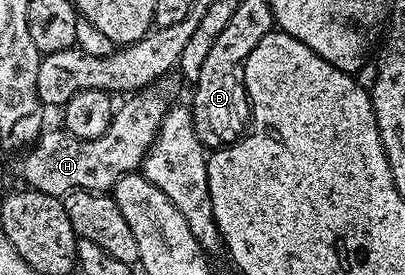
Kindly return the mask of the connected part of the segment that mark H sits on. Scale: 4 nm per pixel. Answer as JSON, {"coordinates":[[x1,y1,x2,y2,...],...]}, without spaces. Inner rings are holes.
{"coordinates":[[154,89,129,96,126,104,119,106,114,113,114,120,100,137,81,139,71,131,43,130,38,140,29,148,22,159,22,179,27,188,65,197,72,191,109,192,120,181,122,175,133,175,139,170,158,135,160,125,168,110,165,103]]}

